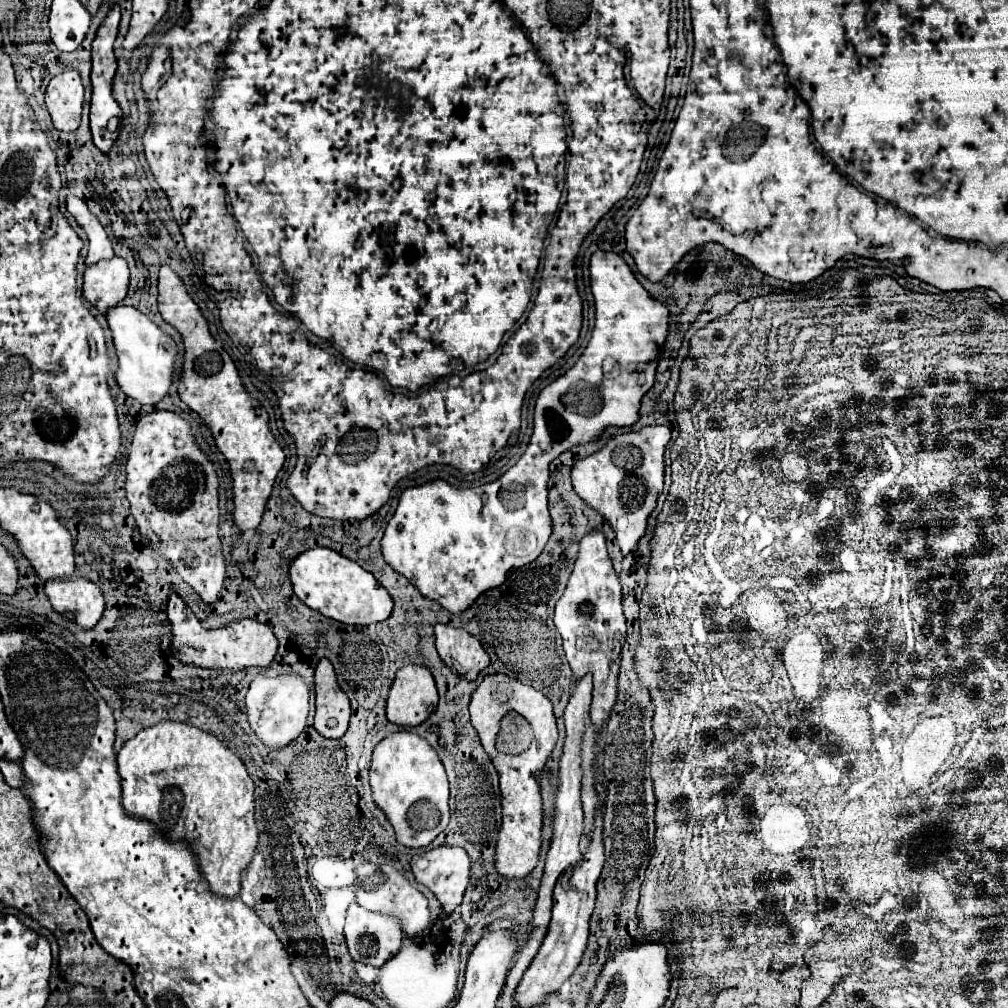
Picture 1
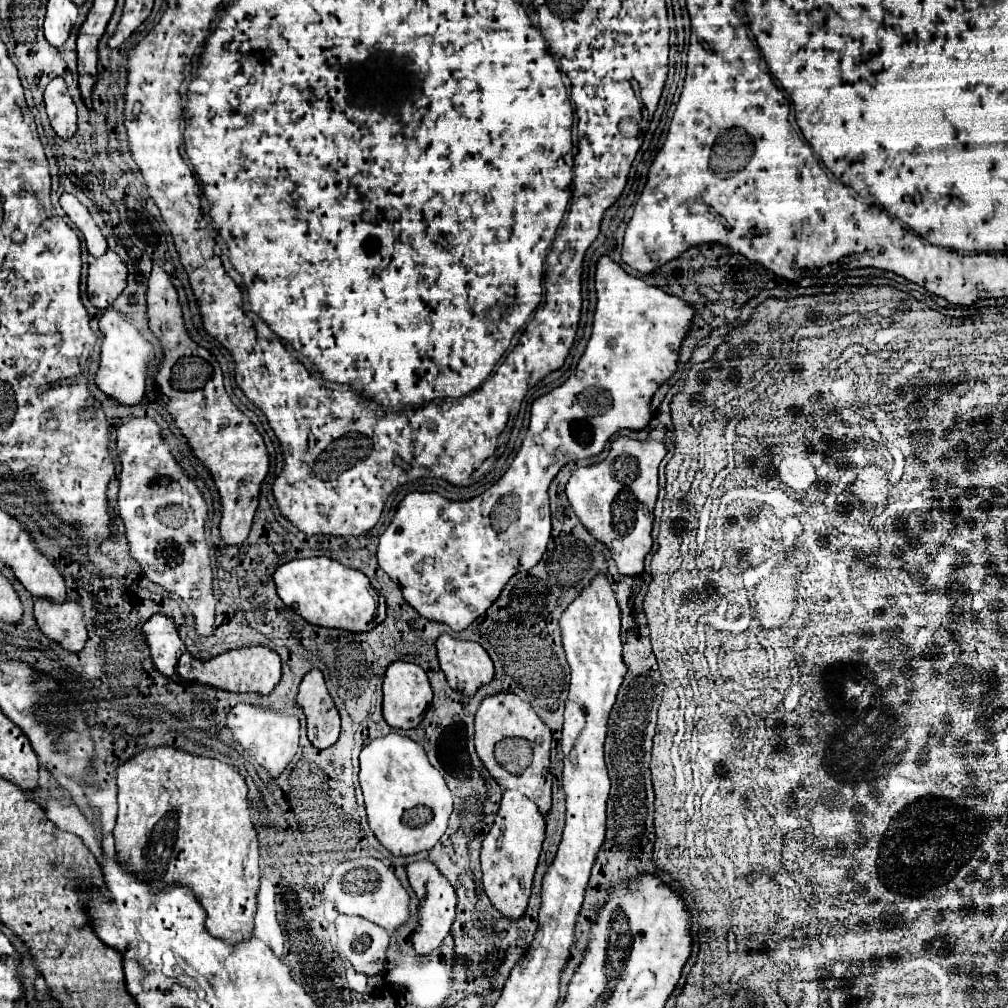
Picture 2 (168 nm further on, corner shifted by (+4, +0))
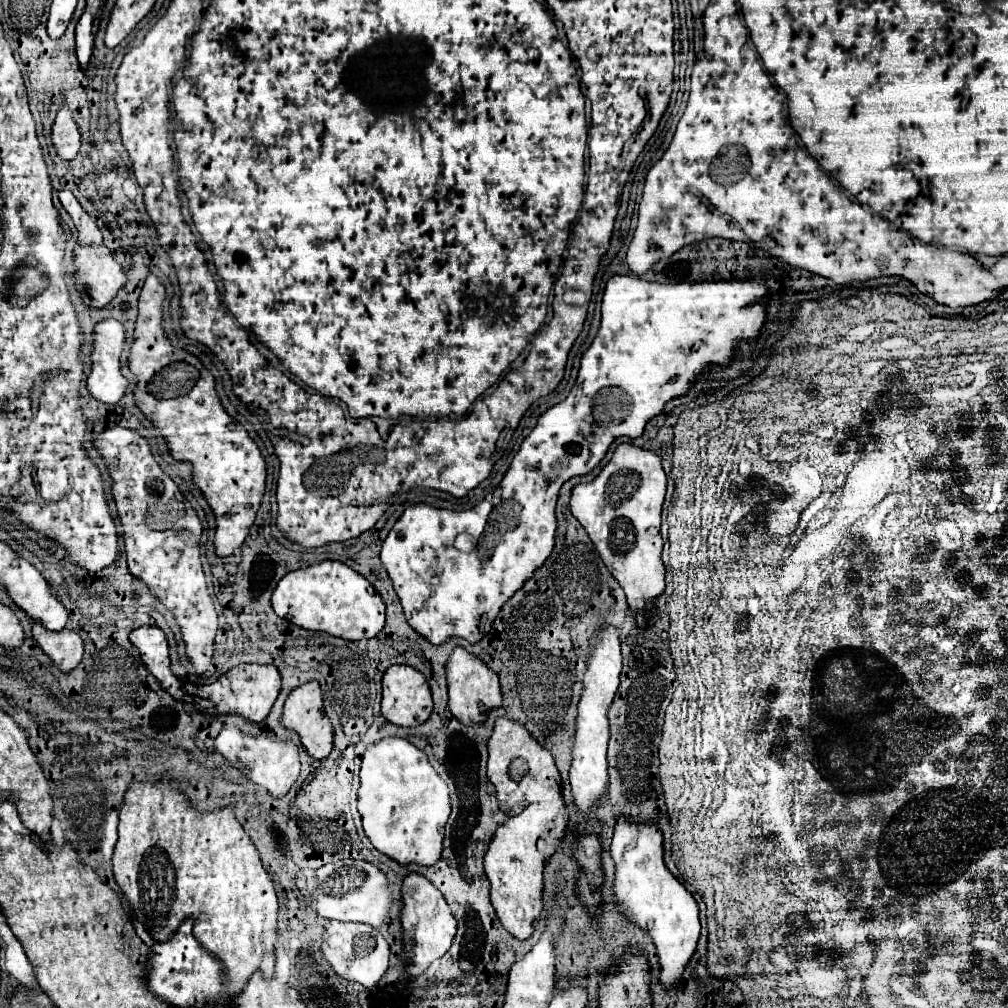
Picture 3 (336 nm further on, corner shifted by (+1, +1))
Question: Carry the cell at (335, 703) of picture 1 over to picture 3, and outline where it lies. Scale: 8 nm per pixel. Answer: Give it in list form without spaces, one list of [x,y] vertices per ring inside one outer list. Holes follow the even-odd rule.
[[[319,682],[295,688],[283,710],[283,724],[301,736],[301,744],[313,758],[327,758],[333,748],[333,724],[325,716]]]

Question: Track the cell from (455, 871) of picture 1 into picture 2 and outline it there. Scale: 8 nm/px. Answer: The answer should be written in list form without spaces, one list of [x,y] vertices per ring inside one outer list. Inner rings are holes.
[[[416,861],[406,867],[410,887],[418,897],[418,931],[412,935],[412,945],[418,955],[430,955],[440,947],[444,937],[450,933],[456,909],[456,893],[446,877],[440,875],[438,867],[432,861]]]

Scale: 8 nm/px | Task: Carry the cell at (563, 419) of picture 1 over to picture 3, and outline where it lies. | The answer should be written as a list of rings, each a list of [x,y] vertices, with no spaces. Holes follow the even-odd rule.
[[[613,274],[609,280],[607,280],[607,286],[605,286],[605,294],[603,294],[603,306],[601,306],[601,328],[595,336],[595,340],[591,342],[591,346],[587,348],[587,352],[583,354],[581,358],[581,368],[579,368],[579,376],[577,376],[577,382],[575,386],[571,388],[569,396],[555,404],[553,408],[545,410],[539,420],[537,420],[537,426],[533,428],[533,432],[523,440],[519,452],[515,454],[507,474],[503,476],[499,488],[497,488],[497,496],[487,496],[485,500],[481,500],[477,506],[469,508],[469,510],[463,510],[463,512],[455,512],[455,510],[445,510],[445,508],[435,508],[435,506],[429,506],[429,504],[415,504],[415,506],[409,506],[403,516],[395,522],[395,526],[391,528],[389,536],[385,538],[383,546],[381,546],[381,562],[395,586],[395,592],[397,596],[401,598],[401,606],[405,610],[405,618],[407,622],[411,624],[413,630],[417,630],[421,636],[425,636],[429,642],[433,644],[441,644],[443,640],[447,640],[449,636],[461,636],[461,638],[467,638],[471,644],[477,642],[483,634],[489,632],[489,626],[481,626],[483,622],[493,622],[493,618],[497,616],[497,612],[501,610],[501,606],[517,592],[517,588],[523,586],[525,578],[529,578],[529,574],[533,574],[533,570],[537,570],[545,560],[547,556],[551,554],[553,550],[553,544],[555,544],[555,528],[557,528],[557,522],[555,522],[555,502],[557,502],[557,494],[559,494],[559,488],[565,480],[573,478],[573,476],[579,476],[579,474],[587,474],[591,472],[601,460],[603,456],[607,454],[607,448],[611,446],[611,442],[619,436],[627,436],[627,438],[637,438],[643,434],[643,428],[645,424],[657,416],[665,402],[675,398],[675,396],[681,396],[689,390],[689,384],[695,380],[697,374],[701,374],[707,364],[727,364],[733,356],[733,348],[739,340],[747,340],[747,338],[753,338],[761,326],[763,326],[763,320],[765,320],[765,302],[763,302],[763,296],[767,294],[767,288],[761,286],[761,284],[749,284],[749,282],[699,282],[699,284],[687,284],[687,282],[681,282],[681,284],[657,284],[657,282],[647,282],[647,280],[641,280],[637,276],[625,276],[625,274]],[[459,532],[467,532],[467,534],[473,534],[473,538],[477,540],[477,546],[475,546],[475,552],[469,552],[469,554],[463,554],[459,552],[455,546],[453,546],[453,540]]]

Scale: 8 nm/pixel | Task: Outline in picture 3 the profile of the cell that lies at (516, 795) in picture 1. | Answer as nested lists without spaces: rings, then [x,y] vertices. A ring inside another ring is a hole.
[[[525,808],[521,814],[509,816],[505,824],[497,828],[485,854],[485,874],[491,884],[491,904],[505,930],[519,940],[531,936],[533,924],[539,920],[543,908],[543,856],[537,850],[537,838],[537,820],[533,820],[529,808]]]

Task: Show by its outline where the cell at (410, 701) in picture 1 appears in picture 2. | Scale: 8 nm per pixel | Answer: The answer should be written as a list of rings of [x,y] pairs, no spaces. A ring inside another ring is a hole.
[[[396,661],[386,669],[382,689],[384,689],[384,719],[390,727],[396,729],[416,727],[432,701],[432,687],[428,683],[428,675],[424,673],[422,667],[408,661]]]

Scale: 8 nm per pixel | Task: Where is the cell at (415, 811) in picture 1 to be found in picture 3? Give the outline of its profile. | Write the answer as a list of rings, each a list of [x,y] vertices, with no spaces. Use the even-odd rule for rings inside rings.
[[[389,736],[365,750],[361,764],[361,786],[357,794],[357,808],[363,818],[363,830],[379,852],[387,854],[399,864],[409,864],[409,862],[435,864],[439,860],[443,844],[443,828],[451,814],[449,786],[433,770],[433,766],[427,760],[427,754],[417,746],[413,746],[407,738]]]

